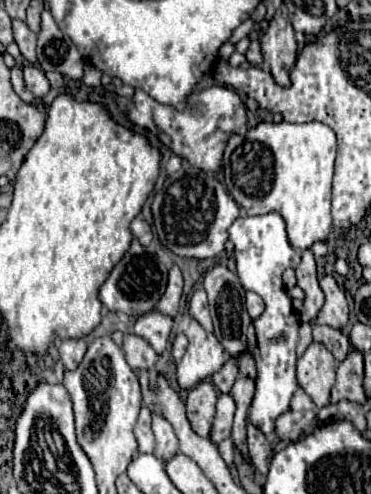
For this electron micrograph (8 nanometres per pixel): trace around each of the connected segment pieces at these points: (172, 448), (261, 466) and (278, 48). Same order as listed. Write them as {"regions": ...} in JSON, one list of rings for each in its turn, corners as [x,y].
{"regions":[[[[154,414],[152,416],[152,432],[154,432],[154,438],[156,438],[154,454],[160,460],[168,460],[170,456],[174,456],[174,452],[178,452],[178,438],[176,438],[174,428],[168,420]]],[[[248,424],[248,452],[250,452],[250,460],[254,464],[254,468],[266,476],[268,474],[268,466],[266,466],[266,458],[270,454],[270,442],[266,440],[266,436],[254,428],[252,424]]],[[[284,8],[278,10],[276,16],[270,20],[266,34],[260,38],[260,44],[264,62],[268,62],[274,80],[282,86],[288,86],[288,72],[296,62],[296,38]]]]}

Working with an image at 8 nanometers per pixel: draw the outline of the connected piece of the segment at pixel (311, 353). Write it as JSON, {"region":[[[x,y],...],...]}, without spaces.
{"region":[[[312,342],[306,348],[304,356],[300,356],[296,362],[298,384],[318,408],[326,406],[330,400],[330,388],[334,386],[334,370],[336,358],[324,344],[318,342]]]}

